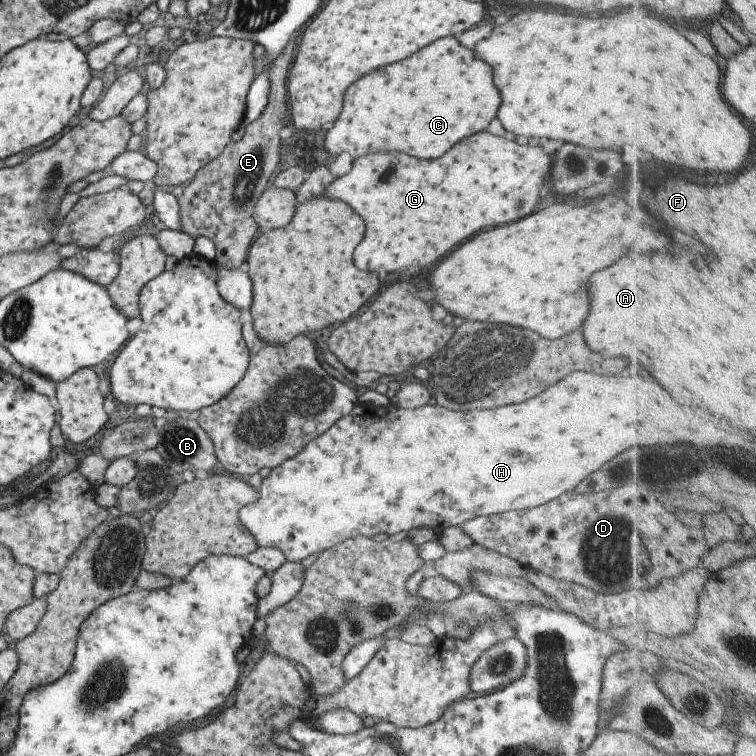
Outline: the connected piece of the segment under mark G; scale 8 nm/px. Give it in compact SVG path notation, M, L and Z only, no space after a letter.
M477 132L463 142L457 142L443 156L435 160L415 160L405 154L389 154L377 156L377 160L369 158L375 166L367 176L367 156L361 156L353 162L349 174L333 178L324 190L327 198L345 200L353 210L363 218L365 234L361 242L353 250L353 264L359 270L401 270L401 268L425 268L445 256L451 248L477 234L483 228L507 224L519 220L535 210L539 198L539 186L543 184L551 160L541 152L541 148L533 148L529 144L515 144L503 136L491 136L487 132Z

